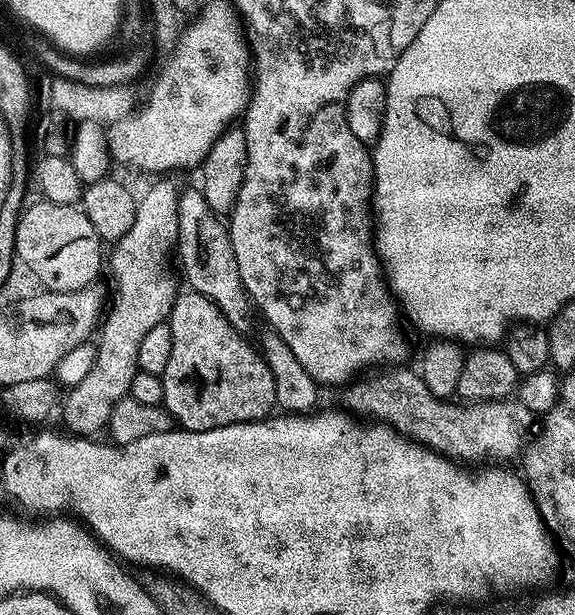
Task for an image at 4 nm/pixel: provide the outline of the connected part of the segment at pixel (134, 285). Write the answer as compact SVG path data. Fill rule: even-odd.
M162 176L144 194L137 199L134 222L130 230L126 232L113 245L110 256L110 268L114 278L114 294L110 308L106 310L96 340L96 354L94 365L90 368L86 377L82 378L78 385L67 391L64 402L64 412L70 418L71 431L77 435L96 434L107 425L110 414L113 413L117 402L128 395L130 383L134 380L134 374L139 371L137 366L139 347L153 326L158 326L167 321L172 312L173 302L178 295L178 287L168 271L165 270L163 259L169 250L177 245L179 234L179 202L182 197L181 190L172 180L173 177Z

